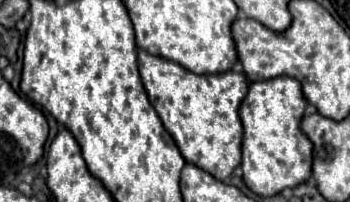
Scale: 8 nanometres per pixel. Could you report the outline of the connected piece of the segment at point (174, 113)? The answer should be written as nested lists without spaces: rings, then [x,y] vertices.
[[[138,50],[138,68],[150,104],[158,112],[164,128],[172,134],[184,160],[218,180],[228,180],[232,170],[240,164],[242,122],[238,106],[248,92],[246,76],[232,70],[198,76],[180,64],[146,50]]]

